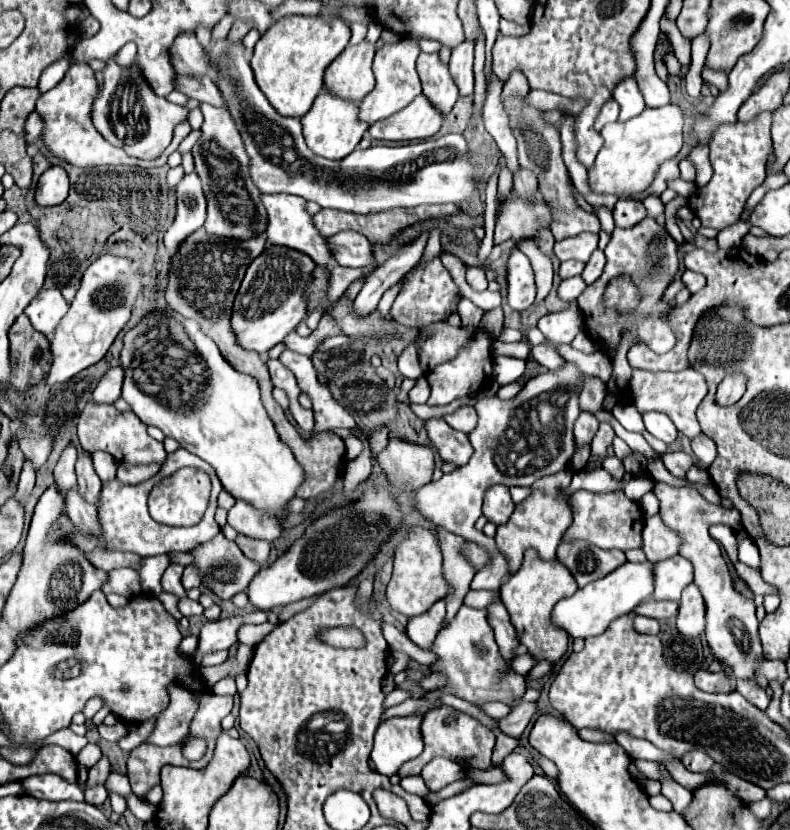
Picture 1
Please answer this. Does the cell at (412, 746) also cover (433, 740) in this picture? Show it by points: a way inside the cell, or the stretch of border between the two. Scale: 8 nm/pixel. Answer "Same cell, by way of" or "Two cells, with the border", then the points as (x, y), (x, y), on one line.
Two cells, with the border (398, 773), (402, 764), (417, 758), (423, 752), (424, 741), (421, 731), (423, 716)

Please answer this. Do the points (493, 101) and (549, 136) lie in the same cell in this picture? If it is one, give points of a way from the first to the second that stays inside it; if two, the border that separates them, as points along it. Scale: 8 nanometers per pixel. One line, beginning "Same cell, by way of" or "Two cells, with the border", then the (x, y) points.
Two cells, with the border (503, 101), (507, 115), (509, 116), (512, 132), (514, 133), (515, 139), (518, 142), (518, 162), (520, 163), (520, 167)

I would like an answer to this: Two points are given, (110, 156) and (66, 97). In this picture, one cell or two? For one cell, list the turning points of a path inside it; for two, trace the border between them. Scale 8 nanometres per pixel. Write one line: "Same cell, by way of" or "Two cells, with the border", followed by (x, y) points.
Same cell, by way of (97, 140)

